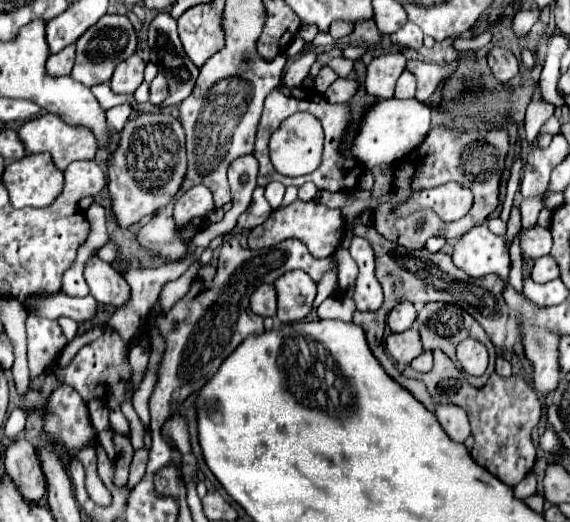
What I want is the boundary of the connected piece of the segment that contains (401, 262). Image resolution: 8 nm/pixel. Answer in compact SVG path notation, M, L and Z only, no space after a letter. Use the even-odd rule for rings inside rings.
M358 222L358 226L354 228L356 236L366 238L374 252L376 252L376 278L382 284L384 290L384 304L380 310L376 312L354 312L354 322L358 326L364 328L366 332L366 340L368 346L372 350L372 354L378 358L378 362L382 364L382 368L398 382L402 384L406 390L410 390L414 394L414 398L418 398L428 410L432 410L432 398L426 390L426 386L418 380L408 380L404 378L396 368L392 358L386 354L384 346L382 346L382 332L384 332L384 318L386 314L402 300L412 302L412 304L426 304L426 302L450 302L456 304L460 308L464 308L470 316L474 316L474 320L478 320L478 324L486 330L486 334L490 336L490 340L494 342L494 346L504 352L504 340L506 340L506 324L508 324L508 306L502 300L502 290L506 288L506 282L502 282L496 274L486 274L486 278L470 278L464 270L458 270L450 258L450 254L446 252L428 252L426 248L422 250L406 250L390 240L386 240L384 236L380 236L376 232L376 228L364 226L362 222Z

